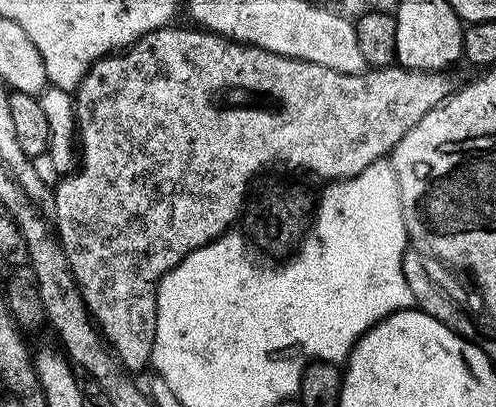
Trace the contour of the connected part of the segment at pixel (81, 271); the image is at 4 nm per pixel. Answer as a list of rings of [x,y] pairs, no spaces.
[[[171,24],[162,27],[161,30],[148,32],[137,42],[133,42],[129,48],[108,54],[105,58],[90,65],[73,95],[76,146],[80,151],[80,158],[82,154],[82,170],[76,171],[75,169],[59,177],[53,187],[52,222],[56,227],[56,237],[66,250],[70,271],[74,273],[76,284],[84,296],[84,304],[97,322],[99,330],[102,331],[106,345],[113,350],[115,358],[122,363],[122,366],[131,372],[142,370],[145,366],[147,369],[148,363],[154,357],[158,281],[172,268],[176,268],[176,264],[184,261],[196,248],[207,246],[209,242],[222,237],[233,227],[230,225],[242,214],[242,201],[246,198],[246,189],[249,188],[250,181],[261,170],[283,166],[286,170],[307,170],[308,173],[315,174],[318,178],[326,178],[325,180],[341,180],[356,176],[364,172],[368,164],[383,161],[393,150],[394,145],[429,110],[439,106],[456,89],[456,83],[449,78],[451,75],[446,72],[429,74],[423,70],[405,70],[402,66],[395,64],[366,68],[362,73],[349,74],[321,67],[320,64],[278,55],[272,51],[262,50],[259,46],[247,45],[244,42],[210,33],[208,30],[201,28],[185,30],[184,27],[178,25]]]

